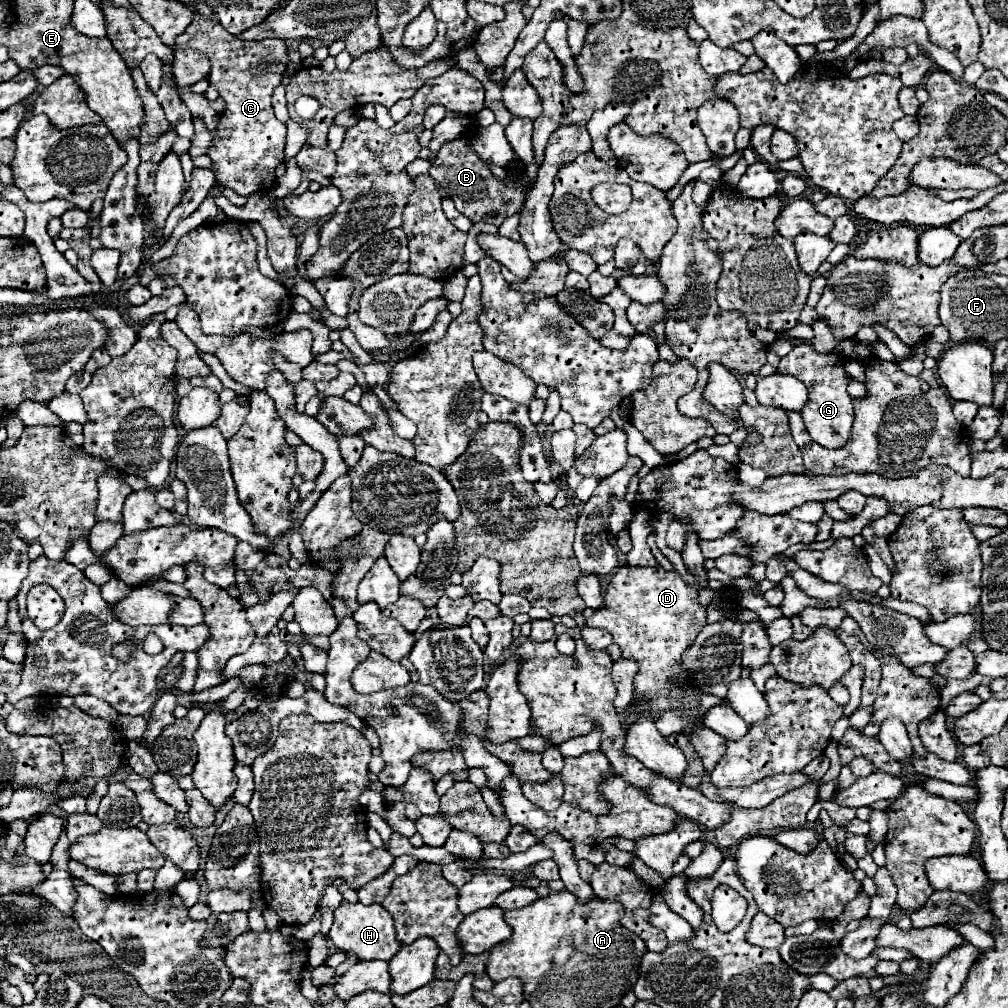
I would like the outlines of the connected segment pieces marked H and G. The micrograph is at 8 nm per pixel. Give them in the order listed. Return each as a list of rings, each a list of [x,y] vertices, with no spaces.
[[[344,900],[334,910],[334,924],[328,936],[336,948],[356,954],[358,960],[390,960],[400,950],[400,940],[396,940],[392,916],[380,904],[364,906],[364,904],[348,904]]]
[[[794,346],[778,366],[780,374],[796,376],[808,388],[808,402],[802,408],[800,416],[804,418],[806,430],[814,442],[824,448],[842,448],[850,438],[850,428],[854,420],[852,398],[846,392],[846,378],[842,358],[836,354],[818,354],[812,346]]]

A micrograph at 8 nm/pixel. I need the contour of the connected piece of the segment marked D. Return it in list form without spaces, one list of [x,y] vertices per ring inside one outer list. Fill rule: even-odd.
[[[620,566],[612,574],[610,584],[606,588],[604,608],[598,608],[594,616],[586,620],[586,624],[608,630],[614,642],[622,648],[622,656],[638,662],[640,668],[634,678],[634,700],[640,700],[640,704],[644,704],[644,712],[640,714],[646,718],[652,718],[652,722],[656,724],[662,736],[670,736],[670,734],[690,736],[690,732],[704,728],[702,718],[710,708],[728,706],[726,698],[720,700],[718,696],[708,696],[706,692],[700,692],[700,688],[696,688],[694,684],[680,680],[684,672],[682,656],[694,644],[698,632],[706,626],[706,608],[702,608],[698,602],[698,590],[686,586],[678,572],[664,572],[662,568],[654,570],[654,568],[644,568],[644,566]],[[654,710],[658,710],[660,716],[652,716]]]

